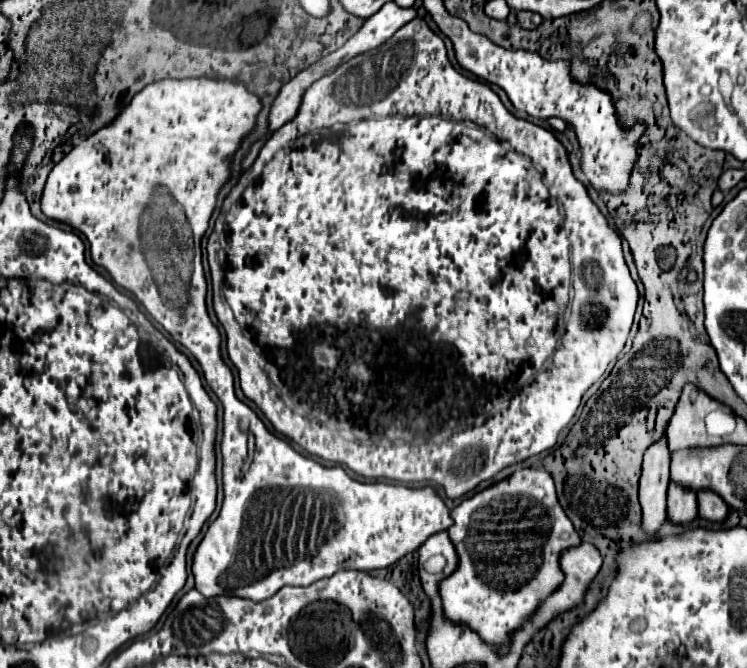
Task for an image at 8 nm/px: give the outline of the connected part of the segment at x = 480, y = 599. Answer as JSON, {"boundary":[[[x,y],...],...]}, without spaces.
{"boundary":[[[518,468],[512,476],[462,500],[450,514],[454,524],[448,528],[448,534],[458,552],[458,570],[440,582],[444,612],[454,622],[470,624],[488,644],[496,644],[500,652],[506,652],[510,632],[536,610],[542,598],[560,586],[564,576],[558,566],[558,556],[562,550],[580,544],[580,538],[560,508],[552,476],[546,470]]]}

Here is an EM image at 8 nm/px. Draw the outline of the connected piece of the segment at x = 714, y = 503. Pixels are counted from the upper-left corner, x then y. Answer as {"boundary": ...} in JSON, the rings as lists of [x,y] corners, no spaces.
{"boundary":[[[700,490],[698,492],[698,514],[706,520],[722,522],[728,516],[728,506],[712,490]]]}

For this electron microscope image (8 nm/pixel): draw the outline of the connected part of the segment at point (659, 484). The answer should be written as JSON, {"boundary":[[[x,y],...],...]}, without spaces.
{"boundary":[[[662,436],[644,452],[640,478],[642,526],[646,532],[656,532],[666,520],[666,488],[670,480],[670,450]]]}

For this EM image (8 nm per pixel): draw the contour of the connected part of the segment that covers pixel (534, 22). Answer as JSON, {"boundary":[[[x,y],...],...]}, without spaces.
{"boundary":[[[518,12],[518,20],[520,20],[520,26],[522,28],[534,30],[536,26],[540,26],[542,16],[540,14],[534,14],[534,12]]]}

